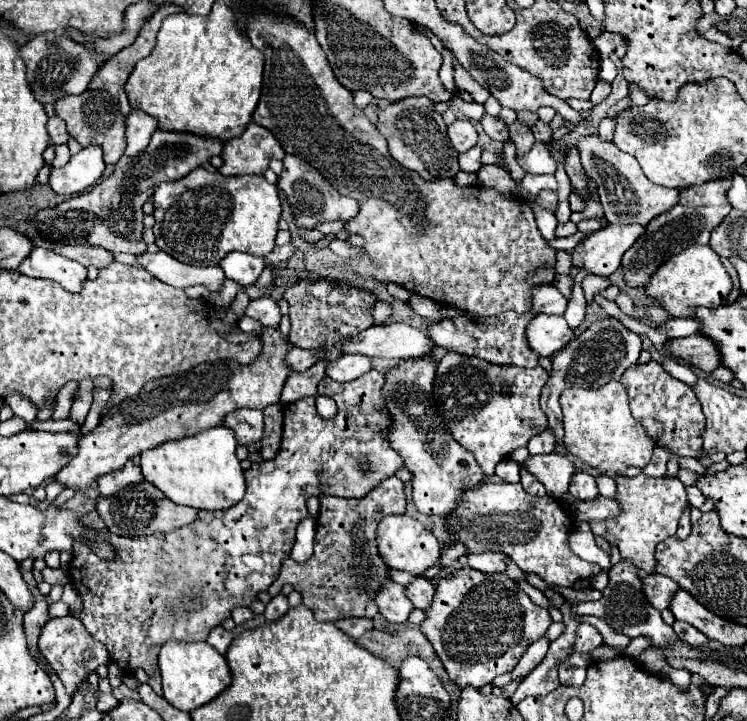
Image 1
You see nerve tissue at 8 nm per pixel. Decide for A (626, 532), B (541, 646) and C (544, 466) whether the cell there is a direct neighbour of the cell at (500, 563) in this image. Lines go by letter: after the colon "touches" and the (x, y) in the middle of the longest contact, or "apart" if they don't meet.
A: apart
B: apart
C: apart

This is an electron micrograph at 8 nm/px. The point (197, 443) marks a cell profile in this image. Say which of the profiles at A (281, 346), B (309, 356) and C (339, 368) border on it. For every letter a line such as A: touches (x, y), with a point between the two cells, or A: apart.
A: touches (180, 438)
B: apart
C: apart

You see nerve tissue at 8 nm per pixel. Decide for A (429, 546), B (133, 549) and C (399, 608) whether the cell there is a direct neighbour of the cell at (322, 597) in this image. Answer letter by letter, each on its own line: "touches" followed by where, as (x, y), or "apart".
A: touches (376, 540)
B: touches (357, 497)
C: touches (377, 595)

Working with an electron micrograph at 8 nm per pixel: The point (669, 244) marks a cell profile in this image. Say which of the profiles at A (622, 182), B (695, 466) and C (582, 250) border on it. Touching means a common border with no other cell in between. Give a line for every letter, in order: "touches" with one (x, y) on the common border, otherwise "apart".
A: touches (665, 211)
B: apart
C: touches (630, 247)

